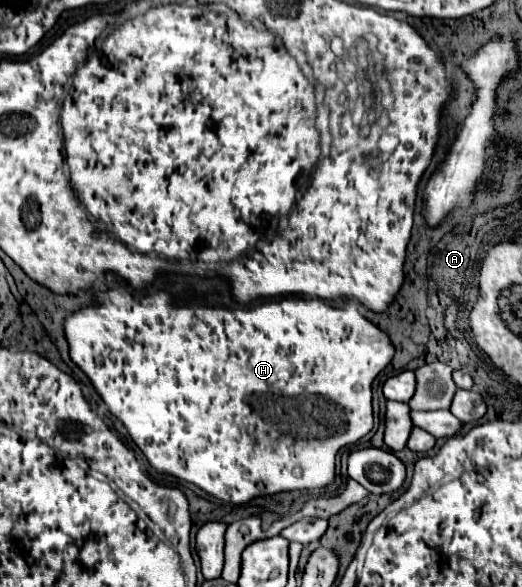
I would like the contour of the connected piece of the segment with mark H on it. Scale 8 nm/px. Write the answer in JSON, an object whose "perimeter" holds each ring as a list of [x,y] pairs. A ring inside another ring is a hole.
{"perimeter":[[[112,289],[100,305],[66,319],[64,331],[72,361],[88,375],[150,465],[236,505],[258,495],[320,489],[332,483],[338,449],[356,443],[372,429],[370,385],[394,355],[388,335],[366,321],[358,305],[346,303],[340,309],[322,299],[300,297],[256,307],[212,309],[176,307],[164,291],[134,299],[130,293]]]}

